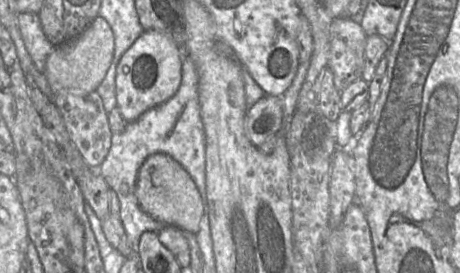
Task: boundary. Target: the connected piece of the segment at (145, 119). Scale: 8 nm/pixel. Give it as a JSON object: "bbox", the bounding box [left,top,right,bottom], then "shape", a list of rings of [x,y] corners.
{"bbox":[98,57,208,250],"shape":[[[185,57],[182,63],[182,80],[176,94],[166,102],[146,111],[136,121],[128,122],[124,132],[114,133],[109,153],[98,168],[109,188],[115,191],[119,198],[120,219],[132,250],[137,249],[144,232],[157,233],[165,226],[142,210],[135,193],[139,169],[150,155],[164,153],[176,160],[191,176],[200,192],[203,208],[208,210],[206,139],[201,119],[198,84],[196,67],[189,57]]]}

